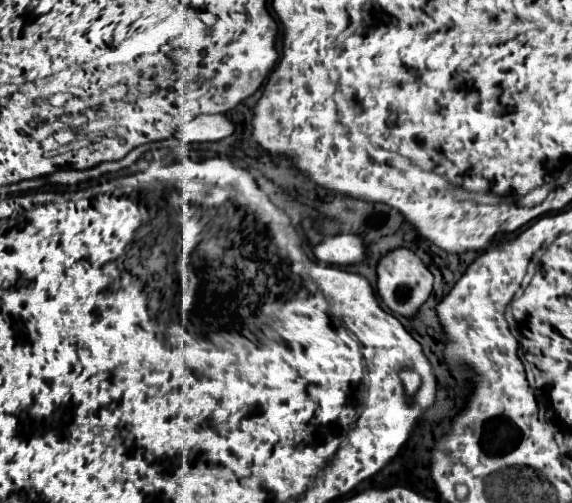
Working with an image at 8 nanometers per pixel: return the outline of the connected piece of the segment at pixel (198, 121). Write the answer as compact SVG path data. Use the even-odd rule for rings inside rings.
M224 114L196 116L190 124L180 126L176 136L182 142L216 142L234 132L234 124Z

